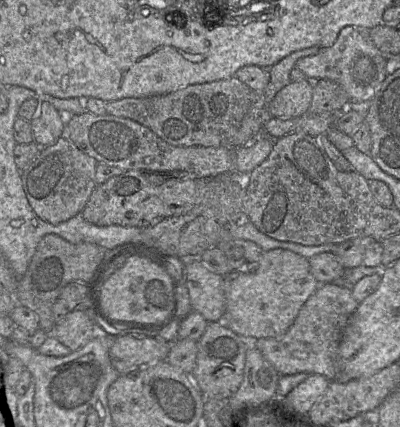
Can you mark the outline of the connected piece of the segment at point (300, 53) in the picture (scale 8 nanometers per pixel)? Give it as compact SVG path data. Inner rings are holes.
M310 47L292 52L288 56L269 68L270 79L262 95L266 106L272 101L274 96L286 85L291 83L290 72L295 67L296 62L305 57L314 56L318 53L319 47Z

